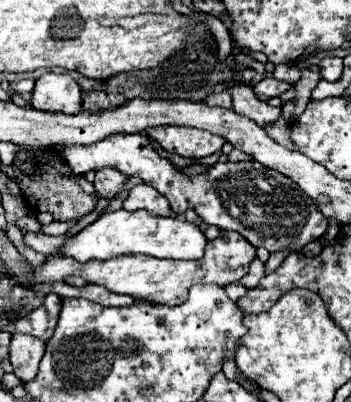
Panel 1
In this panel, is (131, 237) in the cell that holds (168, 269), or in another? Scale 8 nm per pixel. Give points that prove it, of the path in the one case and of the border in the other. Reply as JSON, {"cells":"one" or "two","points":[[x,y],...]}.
{"cells":"two","points":[[99,260],[111,259],[112,257],[125,254],[144,254],[157,257],[158,259],[198,260],[202,259],[204,252]]}

